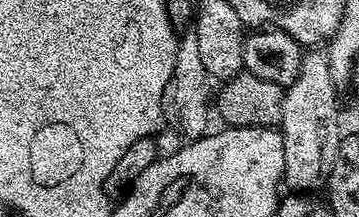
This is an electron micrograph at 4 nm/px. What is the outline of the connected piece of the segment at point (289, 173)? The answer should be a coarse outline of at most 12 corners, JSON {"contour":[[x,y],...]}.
{"contour":[[324,52],[285,89],[283,181],[328,182],[343,136]]}

